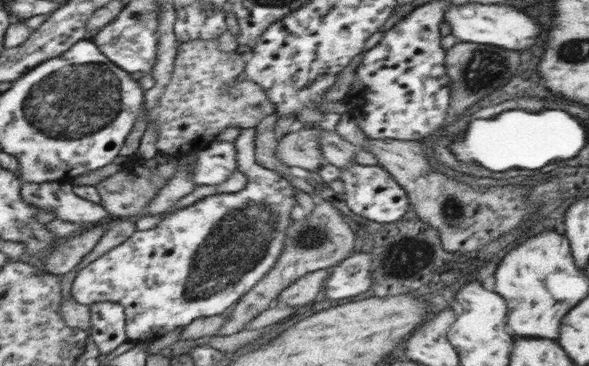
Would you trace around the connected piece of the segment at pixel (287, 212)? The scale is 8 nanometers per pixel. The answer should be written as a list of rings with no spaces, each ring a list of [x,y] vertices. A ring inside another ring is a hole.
[[[258,127],[245,128],[241,131],[241,135],[235,143],[237,143],[237,149],[239,149],[240,171],[247,175],[248,184],[245,189],[236,193],[219,193],[215,195],[209,195],[187,208],[179,209],[173,213],[169,213],[154,229],[137,231],[131,239],[127,242],[117,246],[84,268],[78,273],[74,283],[72,284],[72,293],[74,298],[77,298],[81,304],[87,304],[93,306],[93,304],[105,302],[119,302],[126,308],[128,314],[128,332],[129,342],[135,343],[139,341],[150,342],[156,337],[163,336],[171,330],[175,330],[177,326],[189,326],[193,324],[195,320],[199,318],[222,315],[230,312],[238,302],[253,288],[257,287],[263,279],[266,278],[269,272],[273,271],[275,264],[279,262],[279,258],[283,256],[287,248],[287,234],[290,232],[291,226],[293,226],[293,210],[295,206],[300,204],[298,199],[299,191],[297,187],[291,181],[291,176],[288,177],[284,171],[278,170],[266,170],[262,165],[258,164],[256,158],[258,152]]]

